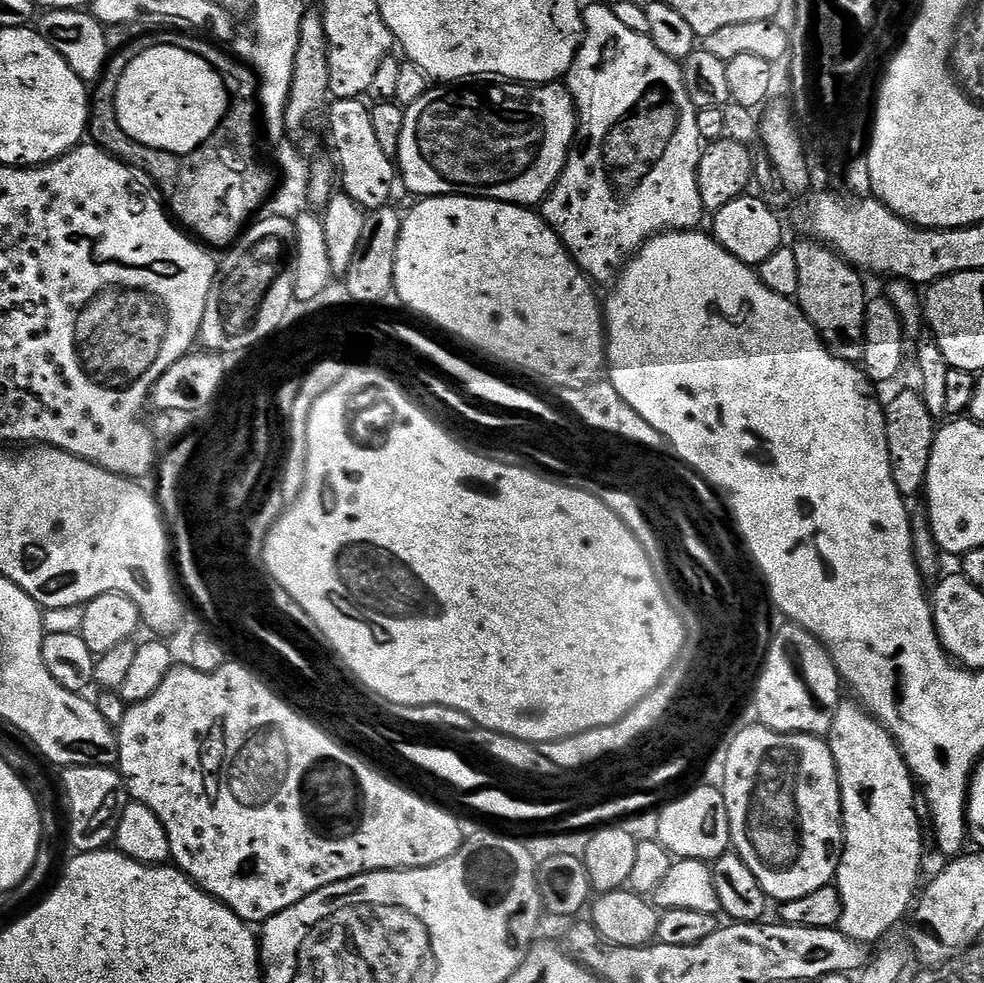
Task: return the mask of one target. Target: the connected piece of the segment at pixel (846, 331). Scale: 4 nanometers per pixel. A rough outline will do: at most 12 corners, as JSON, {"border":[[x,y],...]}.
{"border":[[804,238],[795,301],[838,358],[864,358],[861,273]]}

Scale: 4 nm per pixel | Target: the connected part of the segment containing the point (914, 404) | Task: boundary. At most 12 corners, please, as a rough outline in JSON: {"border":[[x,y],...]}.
{"border":[[919,391],[884,404],[894,486],[925,491],[938,420]]}

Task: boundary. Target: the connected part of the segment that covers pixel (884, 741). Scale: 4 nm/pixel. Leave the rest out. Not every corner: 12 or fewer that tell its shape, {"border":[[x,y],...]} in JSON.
{"border":[[867,708],[826,737],[844,853],[840,931],[909,915],[924,836],[908,761]]}

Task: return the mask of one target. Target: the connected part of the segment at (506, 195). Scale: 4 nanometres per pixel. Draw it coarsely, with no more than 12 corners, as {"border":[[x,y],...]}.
{"border":[[480,78],[404,108],[416,198],[536,206],[576,138],[563,83]]}

